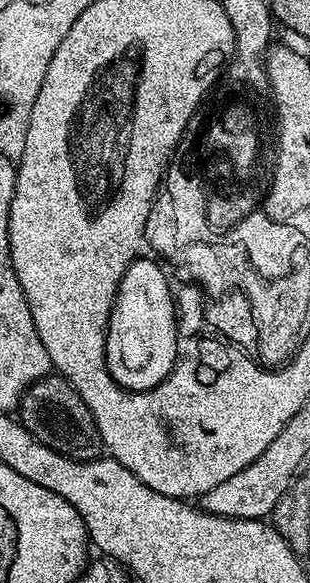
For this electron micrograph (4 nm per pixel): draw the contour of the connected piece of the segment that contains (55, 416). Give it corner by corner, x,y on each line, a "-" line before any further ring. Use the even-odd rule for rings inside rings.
50,374
28,387
28,392
20,398
18,418
37,441
66,457
85,463
101,454
98,425
94,425
94,417
90,409
86,409
86,401
82,401
82,397
78,397
73,387
58,374

